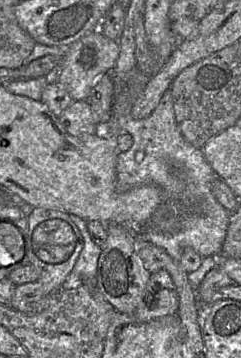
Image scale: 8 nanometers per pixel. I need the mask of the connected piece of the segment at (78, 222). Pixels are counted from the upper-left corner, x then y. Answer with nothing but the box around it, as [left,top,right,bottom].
[68,215,101,288]

